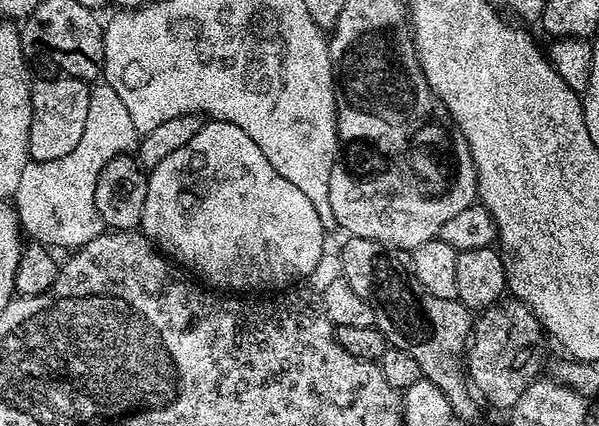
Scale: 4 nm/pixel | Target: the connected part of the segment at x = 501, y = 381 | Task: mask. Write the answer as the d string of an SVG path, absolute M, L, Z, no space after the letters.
M508 299L503 303L489 305L487 309L479 314L480 317L471 322L470 336L466 341L466 358L468 357L467 380L471 388L475 390L481 398L485 397L496 409L511 410L516 405L518 399L532 386L532 382L537 380L540 367L544 363L544 341L546 333L536 316L520 304L515 299Z

